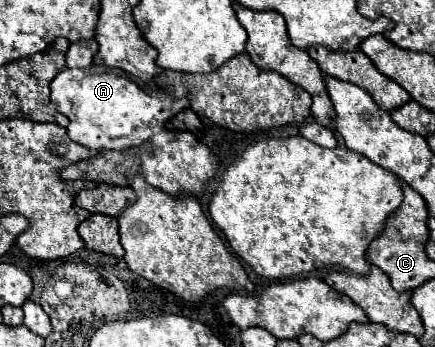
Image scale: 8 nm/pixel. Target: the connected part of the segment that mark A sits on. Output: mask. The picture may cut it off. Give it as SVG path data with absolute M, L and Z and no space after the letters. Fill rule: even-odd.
M94 64L84 70L64 68L50 82L50 100L54 102L56 110L70 120L66 128L70 140L92 150L126 150L142 146L142 142L158 134L164 126L168 130L192 132L192 134L198 134L202 130L202 122L188 108L186 98L176 100L164 96L162 92L144 92L138 84L134 84L128 78L126 72L119 68Z

